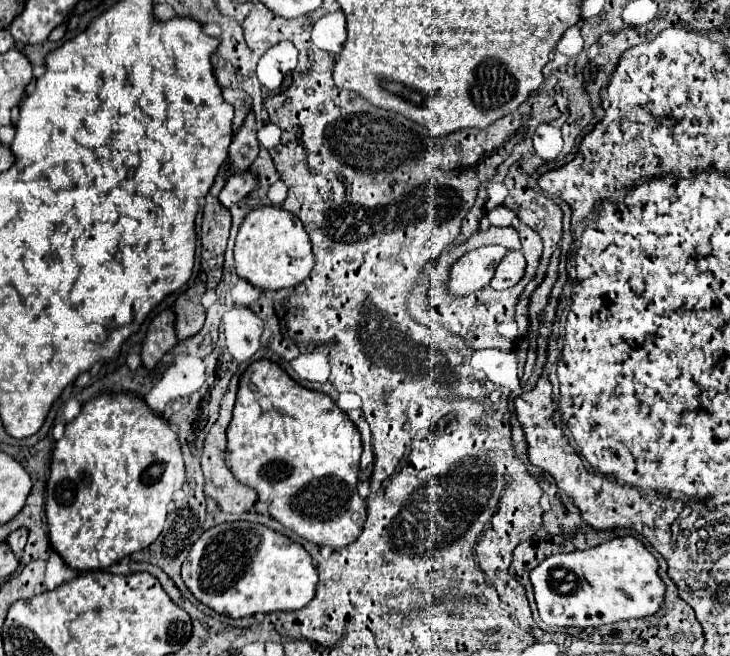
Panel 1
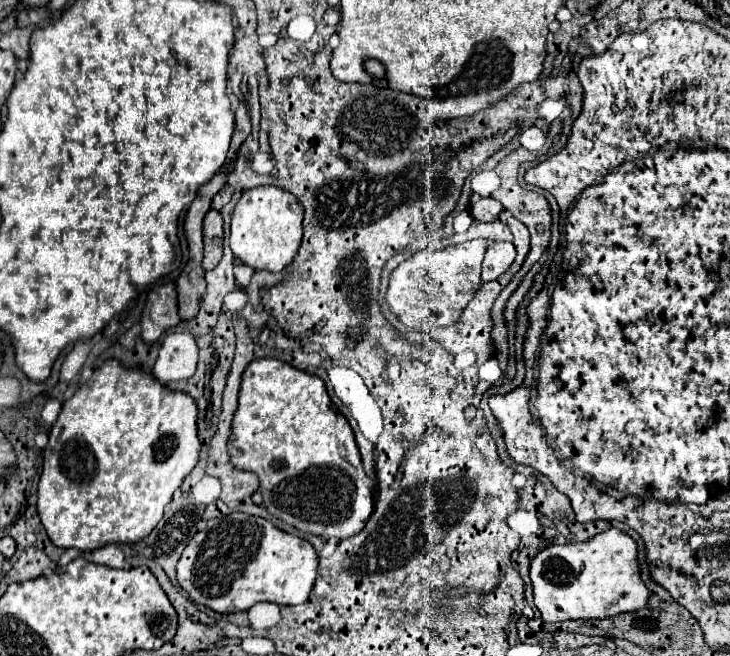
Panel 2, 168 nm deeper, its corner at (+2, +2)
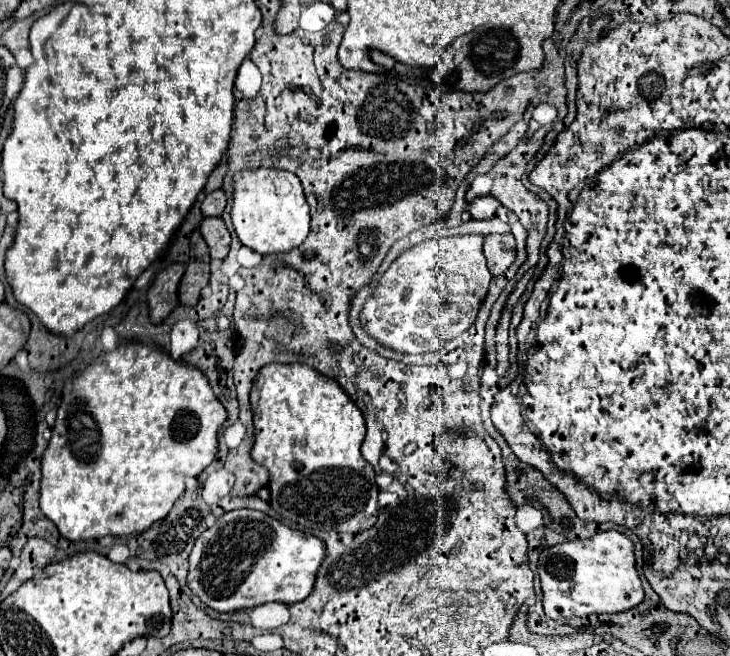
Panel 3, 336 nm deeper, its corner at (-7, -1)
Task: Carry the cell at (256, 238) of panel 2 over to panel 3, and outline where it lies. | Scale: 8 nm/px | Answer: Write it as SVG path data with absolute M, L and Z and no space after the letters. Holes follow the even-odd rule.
M263 167L237 171L233 175L231 221L239 241L261 255L287 253L301 245L309 233L309 205L299 177L291 171Z

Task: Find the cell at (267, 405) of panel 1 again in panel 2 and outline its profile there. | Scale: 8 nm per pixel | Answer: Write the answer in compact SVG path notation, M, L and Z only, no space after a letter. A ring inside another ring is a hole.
M262 358L252 360L246 366L238 410L232 418L228 454L234 468L254 472L260 478L264 508L304 534L340 540L350 538L364 528L372 514L374 480L368 478L362 468L360 450L346 416L332 404L326 386L318 376L296 370L286 362Z

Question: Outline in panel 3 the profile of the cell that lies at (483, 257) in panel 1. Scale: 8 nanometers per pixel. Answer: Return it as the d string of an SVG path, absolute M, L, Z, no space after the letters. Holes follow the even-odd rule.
M451 235L451 237L431 237L403 251L391 267L381 275L375 293L365 301L359 323L361 327L383 347L401 353L429 353L439 351L445 341L455 339L467 331L475 317L481 301L487 295L491 273L487 269L487 259L481 251L481 235Z

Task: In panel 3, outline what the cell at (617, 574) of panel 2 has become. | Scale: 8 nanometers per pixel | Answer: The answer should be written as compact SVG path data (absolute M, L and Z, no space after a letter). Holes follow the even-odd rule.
M601 531L589 539L565 541L541 551L537 573L543 589L543 611L549 619L583 617L591 613L621 613L643 599L635 569L633 543L619 531Z

